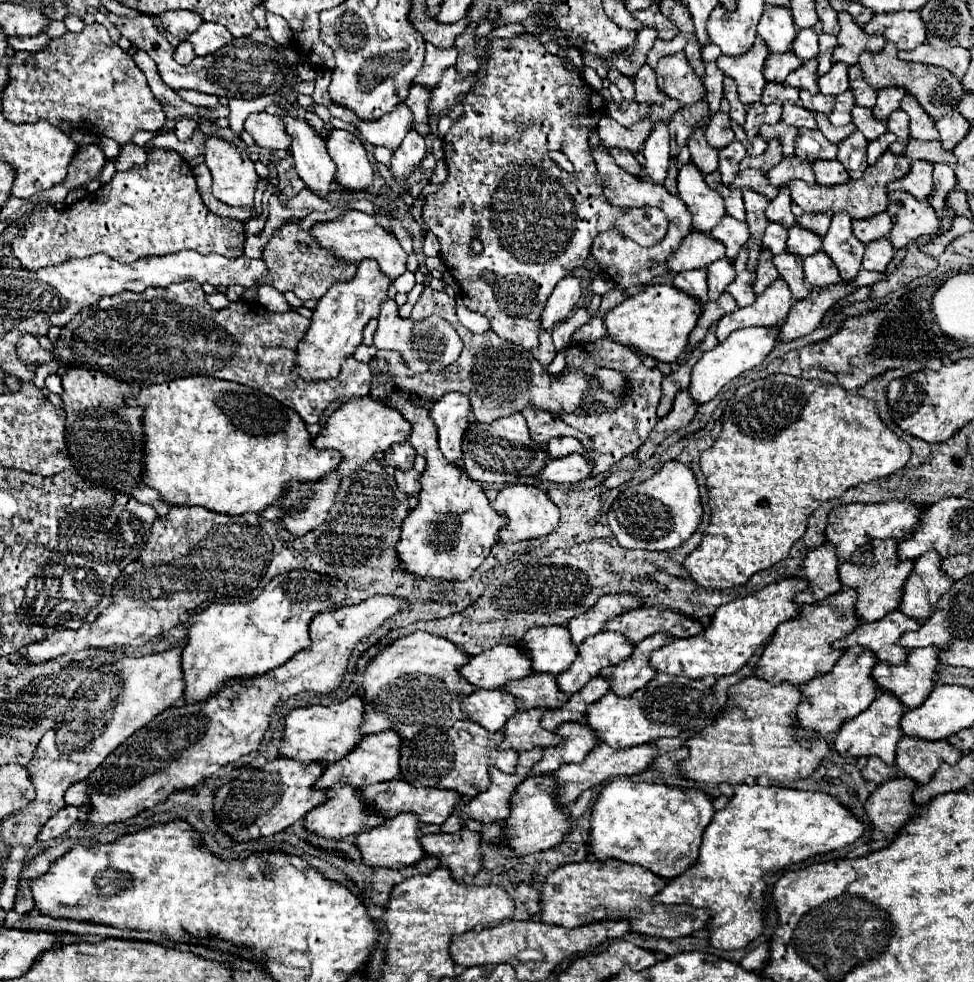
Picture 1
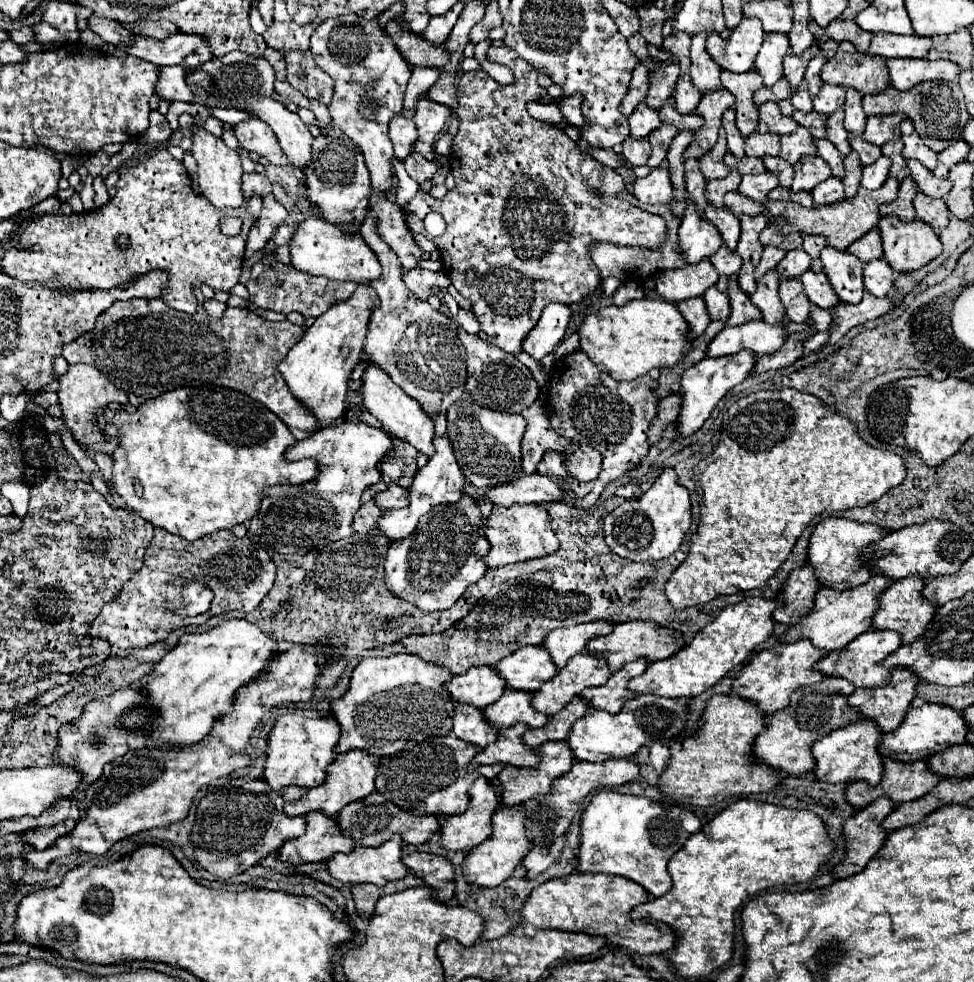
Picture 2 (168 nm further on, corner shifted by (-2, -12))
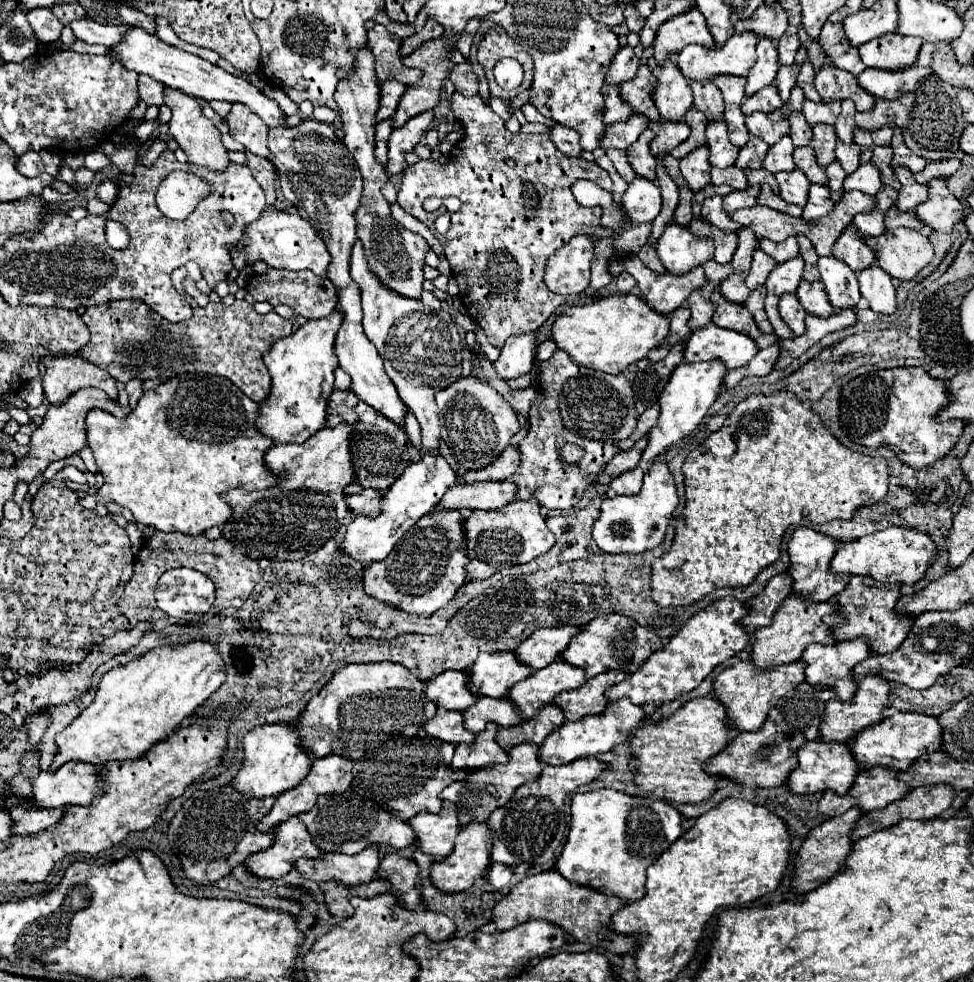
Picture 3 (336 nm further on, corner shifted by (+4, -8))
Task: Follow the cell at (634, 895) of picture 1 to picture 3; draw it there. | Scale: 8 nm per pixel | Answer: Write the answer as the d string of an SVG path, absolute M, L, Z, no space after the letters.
M542 871L538 875L524 877L520 883L516 883L506 897L502 897L494 909L492 909L492 923L496 925L498 931L516 927L528 919L540 919L548 921L552 925L558 925L564 929L566 935L574 937L580 943L588 943L592 947L600 947L610 953L630 953L636 949L636 943L632 937L626 935L616 935L610 931L610 915L616 909L622 909L626 903L620 897L604 895L598 893L590 887L576 885L566 881L558 871Z

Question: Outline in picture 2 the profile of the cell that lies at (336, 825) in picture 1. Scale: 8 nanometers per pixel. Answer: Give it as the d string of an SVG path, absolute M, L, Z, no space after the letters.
M314 811L306 815L306 833L282 845L282 861L294 865L306 861L328 861L336 853L350 853L354 849L352 837L344 835L340 825L334 823L336 815Z

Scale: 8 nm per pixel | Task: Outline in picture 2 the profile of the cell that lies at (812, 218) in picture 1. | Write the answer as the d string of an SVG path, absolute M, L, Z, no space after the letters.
M802 233L802 239L804 239L804 251L812 257L812 269L816 271L816 273L820 273L822 271L822 261L820 261L820 251L822 251L822 247L826 245L826 237L822 237L822 235L806 235L806 233Z

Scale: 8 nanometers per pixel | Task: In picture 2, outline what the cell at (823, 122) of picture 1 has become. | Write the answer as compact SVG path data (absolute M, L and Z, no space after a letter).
M828 139L816 141L816 147L818 147L818 155L832 167L832 175L842 179L842 175L844 175L844 157L842 157L842 153L838 153L836 147L832 147L832 143Z

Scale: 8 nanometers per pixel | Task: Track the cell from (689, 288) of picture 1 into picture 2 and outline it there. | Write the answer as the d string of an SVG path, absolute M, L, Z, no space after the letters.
M694 297L694 299L686 299L686 301L680 301L676 305L682 313L682 317L690 323L690 339L696 339L704 333L704 329L710 325L710 315L708 315L708 309L706 309L706 303L702 297Z

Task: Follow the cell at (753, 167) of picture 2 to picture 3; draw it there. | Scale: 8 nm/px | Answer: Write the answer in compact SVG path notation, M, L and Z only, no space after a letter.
M712 167L712 185L730 185L732 189L746 189L746 175L744 171L740 171L738 167L726 167L726 169L718 169Z

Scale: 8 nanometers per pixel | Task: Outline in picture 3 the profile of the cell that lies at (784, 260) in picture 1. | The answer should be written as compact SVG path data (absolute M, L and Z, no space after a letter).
M782 295L780 303L778 303L778 311L780 311L782 321L792 329L794 335L804 333L806 311L804 311L804 307L800 307L800 301L796 301L796 295Z

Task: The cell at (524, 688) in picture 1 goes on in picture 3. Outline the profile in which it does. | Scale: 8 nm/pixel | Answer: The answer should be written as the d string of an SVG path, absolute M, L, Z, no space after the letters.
M478 697L472 707L464 713L464 727L470 733L480 733L486 723L496 723L500 727L514 727L522 723L520 713L508 699L492 699L492 697Z

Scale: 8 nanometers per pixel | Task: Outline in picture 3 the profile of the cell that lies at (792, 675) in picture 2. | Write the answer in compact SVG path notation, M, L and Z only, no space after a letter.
M740 661L728 669L724 669L714 683L714 697L726 707L728 723L738 731L756 731L764 725L768 711L776 705L780 697L784 697L792 687L804 681L804 663L794 661L790 665L780 665L768 671L760 671L752 665L752 661Z

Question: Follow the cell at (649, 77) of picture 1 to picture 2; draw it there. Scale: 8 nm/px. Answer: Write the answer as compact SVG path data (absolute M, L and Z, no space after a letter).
M640 103L634 113L628 117L630 121L630 137L648 137L654 129L658 129L662 123L658 119L658 111L648 107L646 103Z

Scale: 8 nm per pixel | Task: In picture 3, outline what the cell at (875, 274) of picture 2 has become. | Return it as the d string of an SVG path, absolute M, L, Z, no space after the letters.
M878 265L868 267L868 271L858 273L860 293L868 301L870 309L882 315L892 315L898 309L896 303L896 287L892 283L892 277L880 269Z

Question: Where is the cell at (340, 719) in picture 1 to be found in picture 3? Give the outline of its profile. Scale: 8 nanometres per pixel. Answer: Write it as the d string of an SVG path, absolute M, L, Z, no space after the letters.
M272 723L254 727L244 735L242 749L244 749L242 767L230 785L246 799L276 797L296 787L296 783L300 783L300 779L308 775L308 767L312 765L312 757L300 747L298 733L292 723Z

